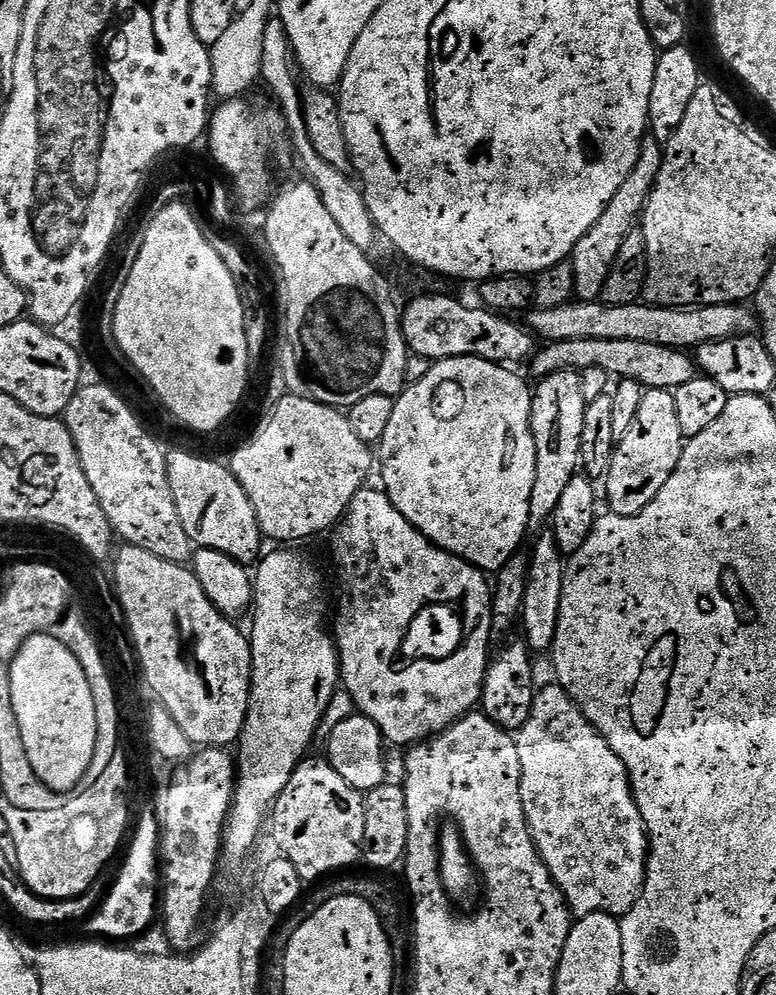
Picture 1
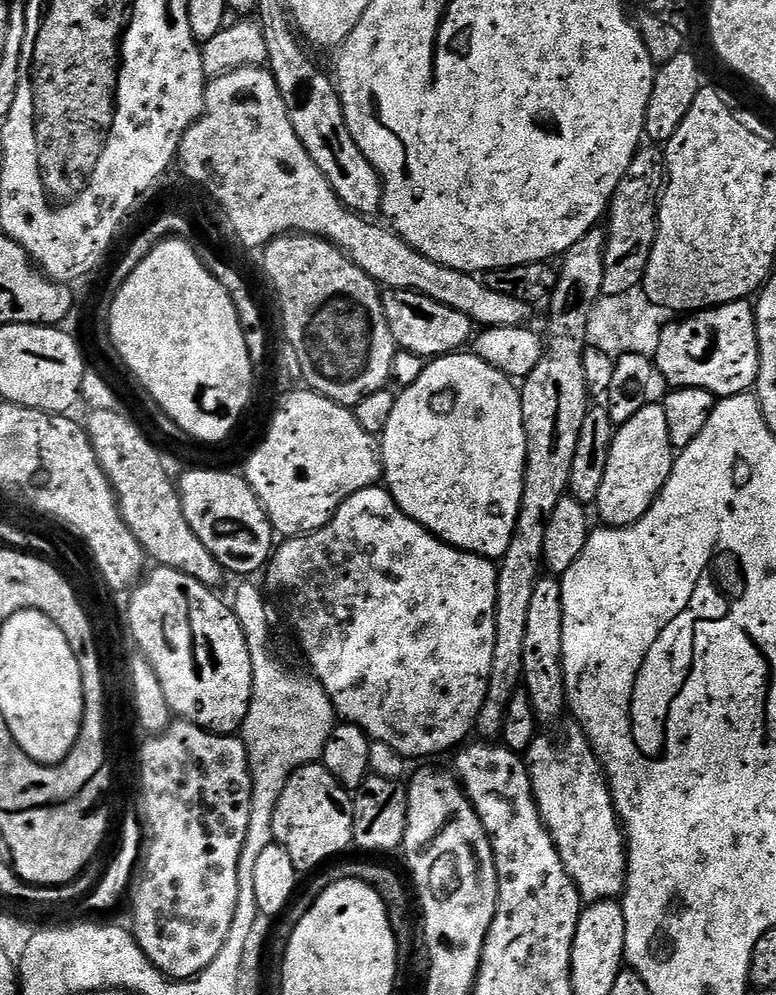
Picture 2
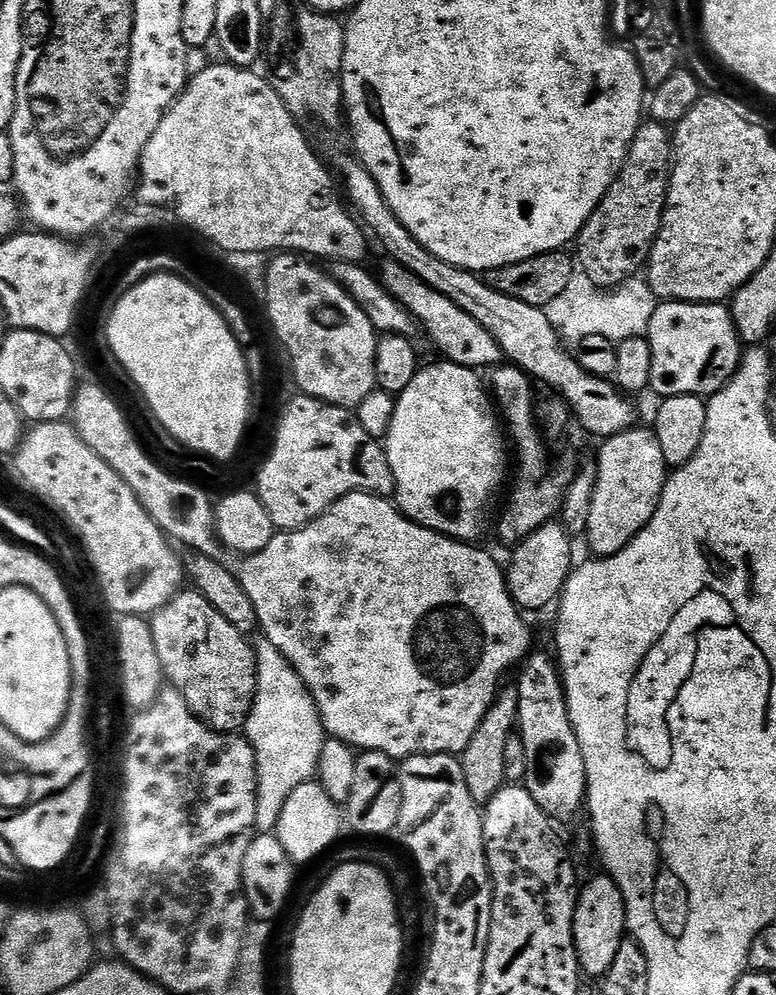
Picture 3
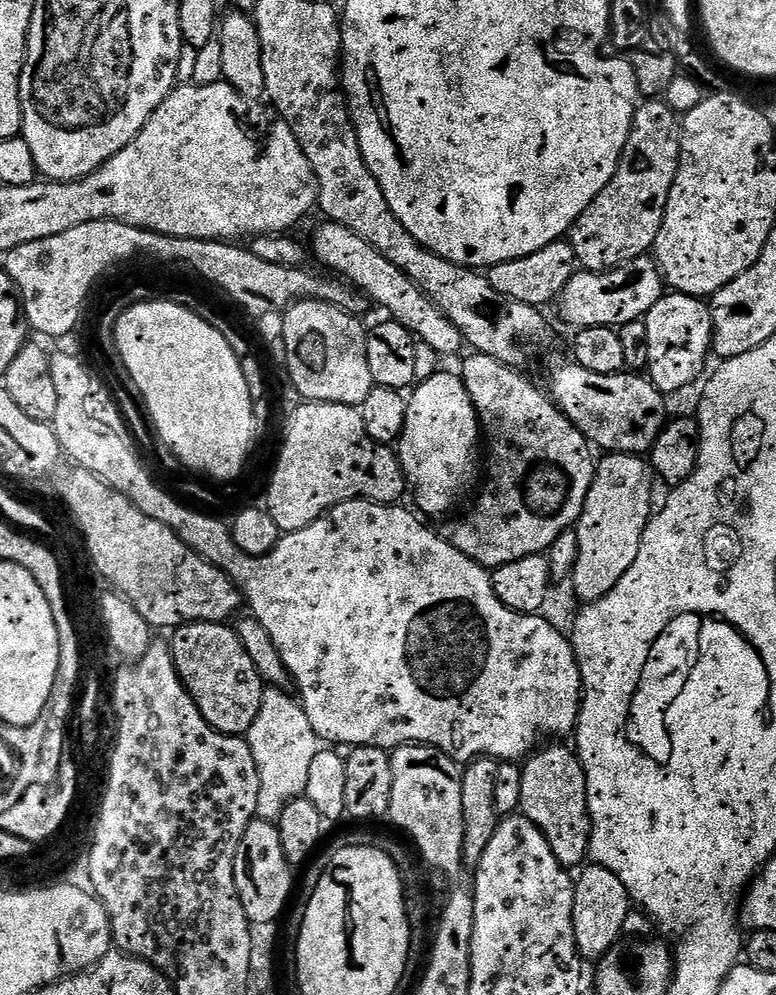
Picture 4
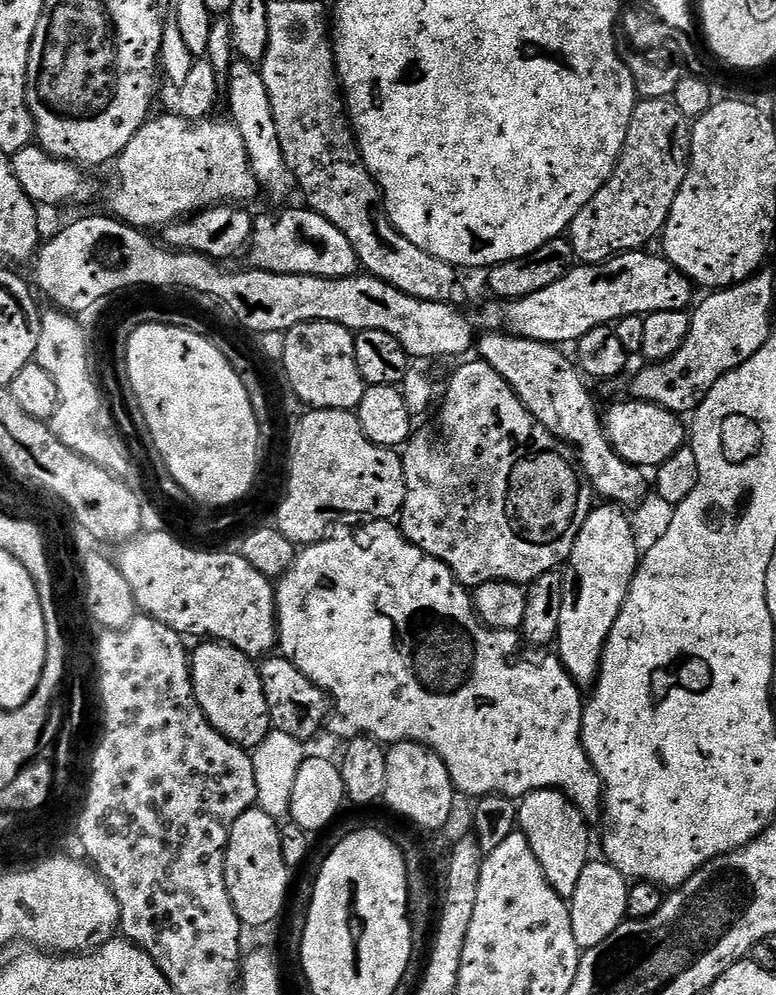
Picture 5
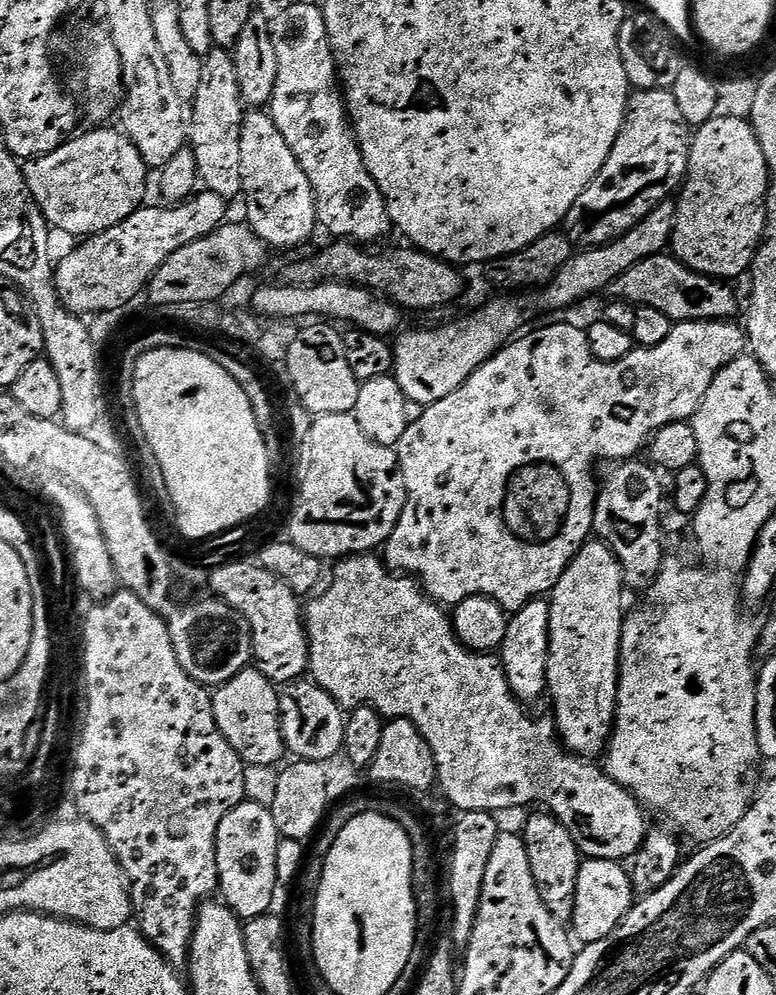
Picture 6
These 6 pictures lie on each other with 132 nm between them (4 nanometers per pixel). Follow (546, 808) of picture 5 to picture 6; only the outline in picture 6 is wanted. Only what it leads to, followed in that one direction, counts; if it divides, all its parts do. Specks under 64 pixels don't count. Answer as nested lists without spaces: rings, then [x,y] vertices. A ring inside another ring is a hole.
[[[547,810],[533,811],[526,822],[522,839],[526,846],[526,858],[530,858],[530,870],[534,874],[534,886],[538,886],[538,894],[542,902],[546,902],[546,910],[554,914],[561,922],[571,921],[574,914],[576,891],[578,890],[578,870],[582,863],[580,847],[574,842],[570,830],[562,821],[557,820]]]

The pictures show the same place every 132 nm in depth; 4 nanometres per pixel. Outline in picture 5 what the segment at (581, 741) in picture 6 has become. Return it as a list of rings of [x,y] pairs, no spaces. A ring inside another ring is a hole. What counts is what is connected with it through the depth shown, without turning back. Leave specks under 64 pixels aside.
[[[611,502],[593,507],[563,569],[562,615],[554,641],[555,651],[566,666],[570,678],[574,678],[582,690],[591,689],[595,685],[610,630],[614,622],[618,622],[626,594],[630,594],[641,555],[635,545],[629,513],[621,505]]]

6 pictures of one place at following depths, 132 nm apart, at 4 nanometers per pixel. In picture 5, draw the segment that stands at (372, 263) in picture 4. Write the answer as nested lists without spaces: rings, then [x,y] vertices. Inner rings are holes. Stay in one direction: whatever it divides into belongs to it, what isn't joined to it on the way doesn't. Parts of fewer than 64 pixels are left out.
[[[299,207],[276,212],[273,216],[255,217],[252,243],[246,252],[247,263],[264,272],[317,276],[327,280],[357,275],[361,271],[360,259],[354,246],[350,246],[350,238],[346,238],[330,218],[322,218],[313,208]]]

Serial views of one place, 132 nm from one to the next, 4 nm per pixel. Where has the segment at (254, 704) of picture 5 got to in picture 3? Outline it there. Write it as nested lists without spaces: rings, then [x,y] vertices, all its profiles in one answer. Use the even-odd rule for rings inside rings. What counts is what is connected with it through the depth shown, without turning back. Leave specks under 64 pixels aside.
[[[195,590],[181,591],[151,617],[150,623],[167,683],[182,694],[186,706],[209,728],[239,733],[247,725],[256,693],[256,653],[249,637],[234,630]]]

